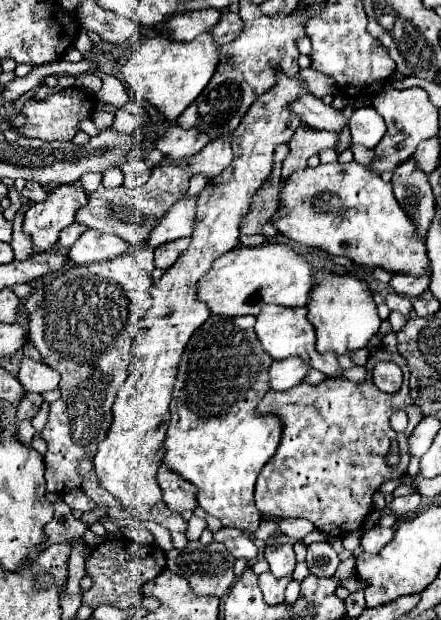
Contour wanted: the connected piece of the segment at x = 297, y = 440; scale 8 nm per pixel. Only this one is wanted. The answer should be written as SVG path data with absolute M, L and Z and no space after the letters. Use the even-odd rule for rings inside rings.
M377 348L369 356L369 372L381 360L391 360L401 366L405 380L399 392L381 392L371 376L365 382L351 382L347 378L335 378L317 386L299 384L283 392L267 392L257 412L271 412L283 420L283 438L275 456L265 464L255 484L255 506L261 514L277 518L305 518L317 526L323 534L343 538L359 530L373 510L373 494L385 480L401 478L407 474L409 446L407 440L413 428L421 422L423 412L411 404L409 396L409 368L407 360L399 352ZM395 410L409 414L409 426L405 432L395 432L389 426L389 418ZM391 442L399 442L401 464L397 468L387 466L387 452Z

